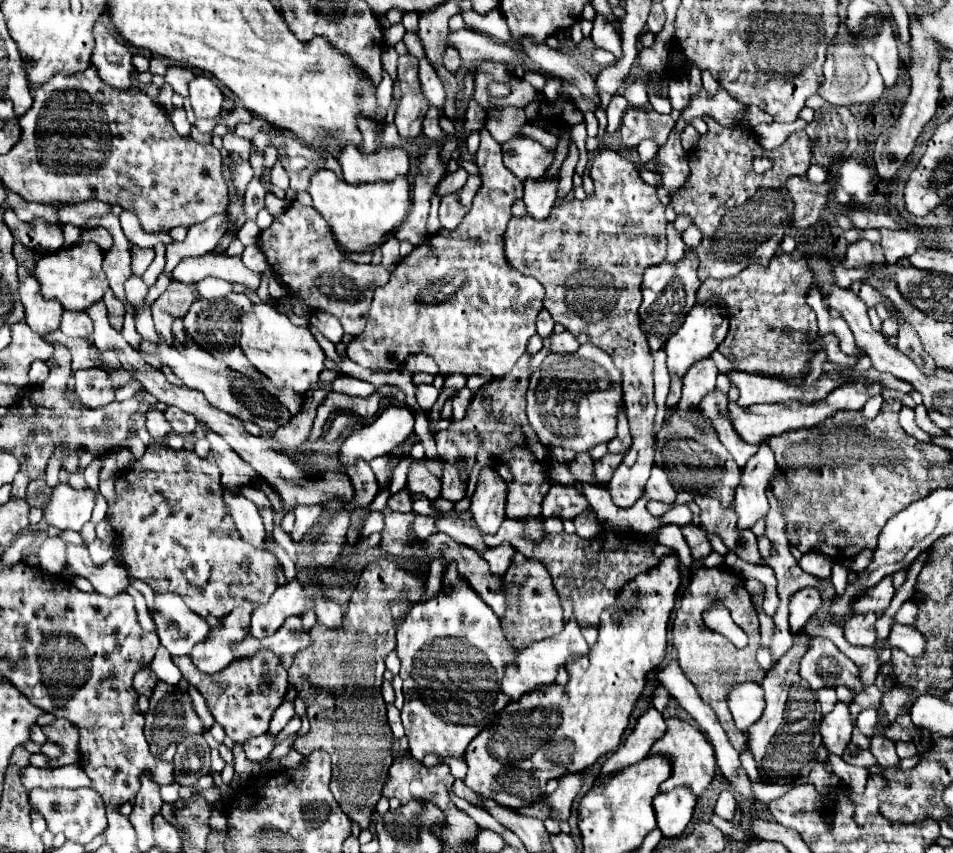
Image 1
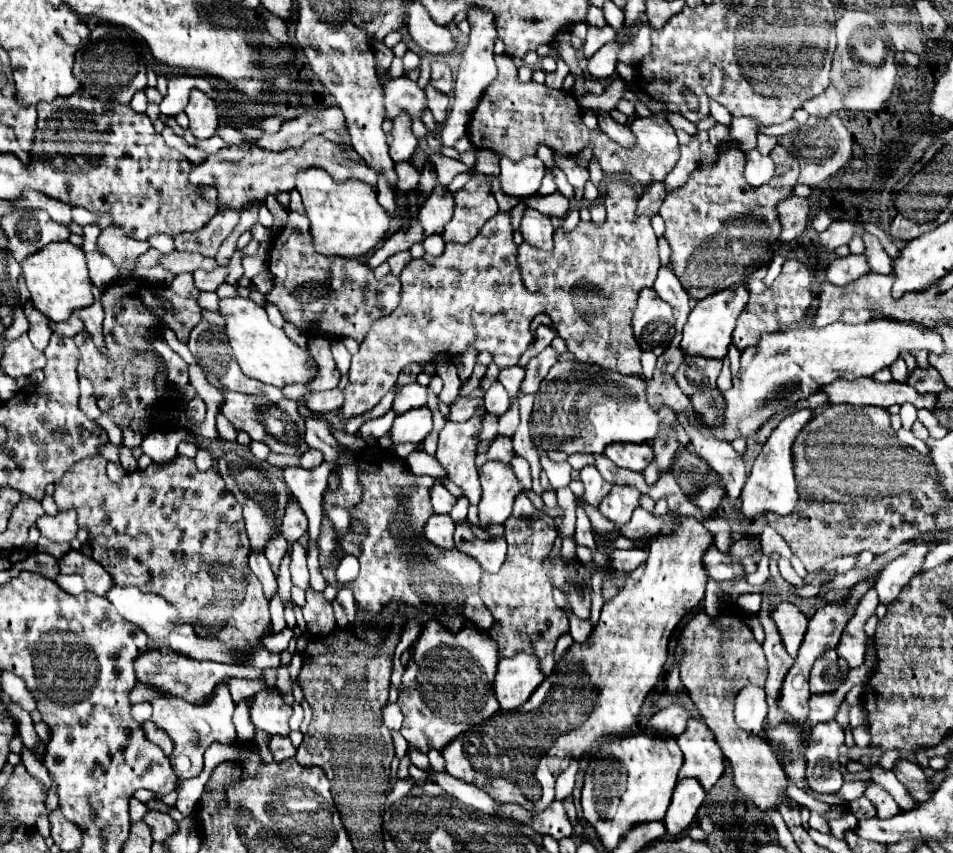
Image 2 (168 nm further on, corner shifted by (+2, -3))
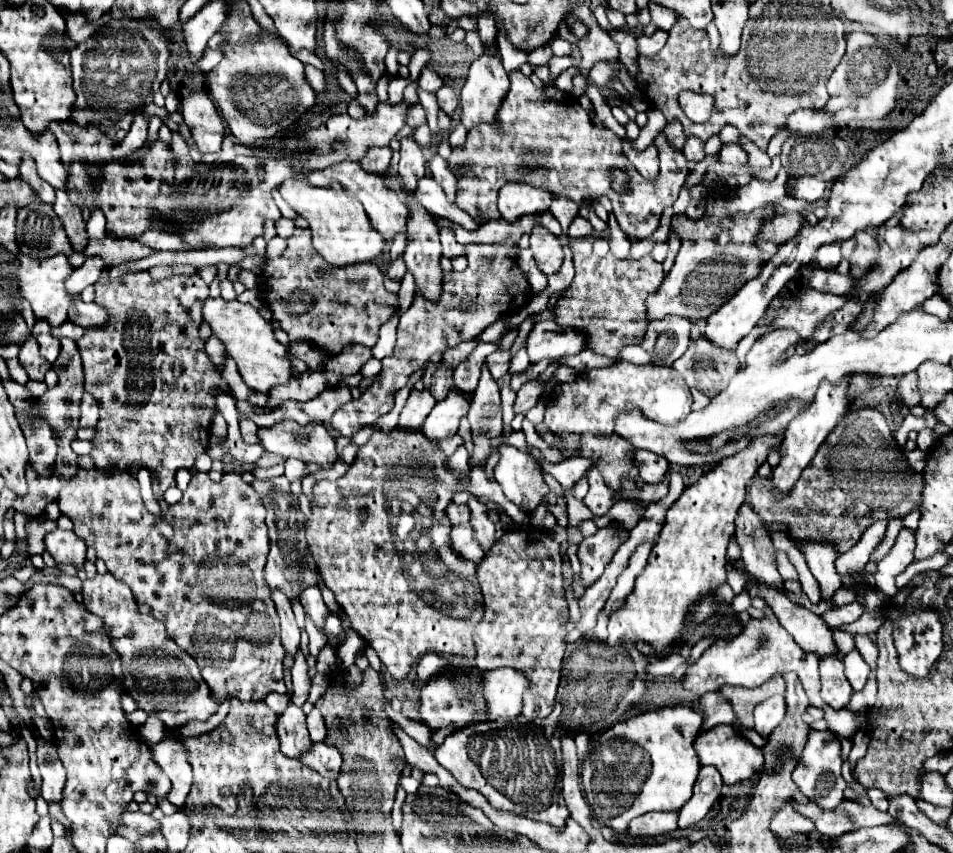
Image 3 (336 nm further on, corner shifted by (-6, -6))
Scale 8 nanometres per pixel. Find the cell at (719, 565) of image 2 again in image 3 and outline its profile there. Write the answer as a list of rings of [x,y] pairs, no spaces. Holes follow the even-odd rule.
[[[755,582],[749,594],[763,598],[771,606],[781,626],[795,638],[795,642],[805,652],[817,654],[819,660],[841,654],[833,640],[831,628],[825,624],[825,620],[819,614],[793,604],[785,594],[779,594],[767,586],[761,586],[759,582]]]

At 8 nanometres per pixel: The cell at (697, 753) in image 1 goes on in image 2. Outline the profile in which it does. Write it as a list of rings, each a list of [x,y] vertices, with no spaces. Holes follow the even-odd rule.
[[[689,719],[685,733],[675,739],[685,755],[679,779],[693,777],[709,791],[723,773],[723,753],[709,727],[699,719]]]

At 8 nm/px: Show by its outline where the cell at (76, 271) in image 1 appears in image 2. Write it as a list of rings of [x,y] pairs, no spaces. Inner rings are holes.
[[[65,241],[49,243],[47,247],[30,255],[21,263],[23,277],[27,281],[33,305],[41,313],[45,313],[51,321],[65,321],[77,309],[89,307],[95,301],[91,293],[93,283],[89,279],[89,273],[83,261],[85,257],[83,257],[82,249]]]

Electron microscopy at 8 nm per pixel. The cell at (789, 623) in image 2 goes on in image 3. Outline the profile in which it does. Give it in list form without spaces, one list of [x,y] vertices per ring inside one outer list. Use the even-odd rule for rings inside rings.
[[[765,608],[763,618],[761,620],[751,618],[741,636],[737,636],[729,642],[715,640],[705,650],[701,660],[687,670],[687,674],[683,678],[683,688],[695,692],[697,696],[703,696],[705,692],[717,692],[725,684],[757,688],[773,676],[783,676],[789,670],[795,670],[801,678],[801,684],[803,684],[807,696],[809,696],[809,704],[824,711],[824,719],[827,721],[828,729],[838,736],[854,735],[861,724],[859,717],[848,710],[835,711],[821,700],[821,696],[819,696],[821,682],[819,682],[817,666],[819,666],[817,656],[805,654],[801,650],[801,646],[797,646],[797,642],[793,642],[793,638],[789,638],[789,634],[785,634],[785,628],[777,622],[777,618],[773,618],[773,610]],[[759,636],[765,636],[765,640],[759,642]]]

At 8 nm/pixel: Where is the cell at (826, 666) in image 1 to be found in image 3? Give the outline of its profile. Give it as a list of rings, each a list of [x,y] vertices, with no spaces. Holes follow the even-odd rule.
[[[825,658],[819,664],[819,674],[821,674],[821,698],[827,706],[833,710],[847,710],[849,700],[851,700],[851,686],[845,678],[843,672],[843,660],[837,658]]]

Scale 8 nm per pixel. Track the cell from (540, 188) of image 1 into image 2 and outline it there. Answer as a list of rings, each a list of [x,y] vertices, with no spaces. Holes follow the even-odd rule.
[[[525,209],[523,221],[521,221],[521,233],[523,239],[539,249],[553,249],[553,223],[551,217],[537,211],[537,209]]]

